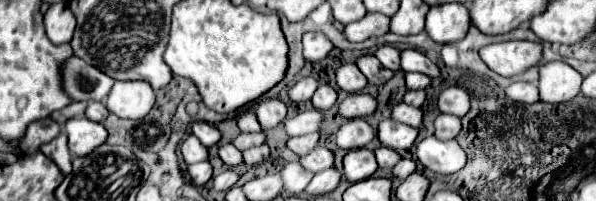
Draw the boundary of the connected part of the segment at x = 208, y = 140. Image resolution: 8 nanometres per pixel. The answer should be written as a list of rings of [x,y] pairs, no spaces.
[[[194,122],[194,124],[192,124],[192,134],[194,134],[206,148],[214,146],[214,144],[220,140],[220,132],[218,132],[212,124],[208,124],[208,122]]]

